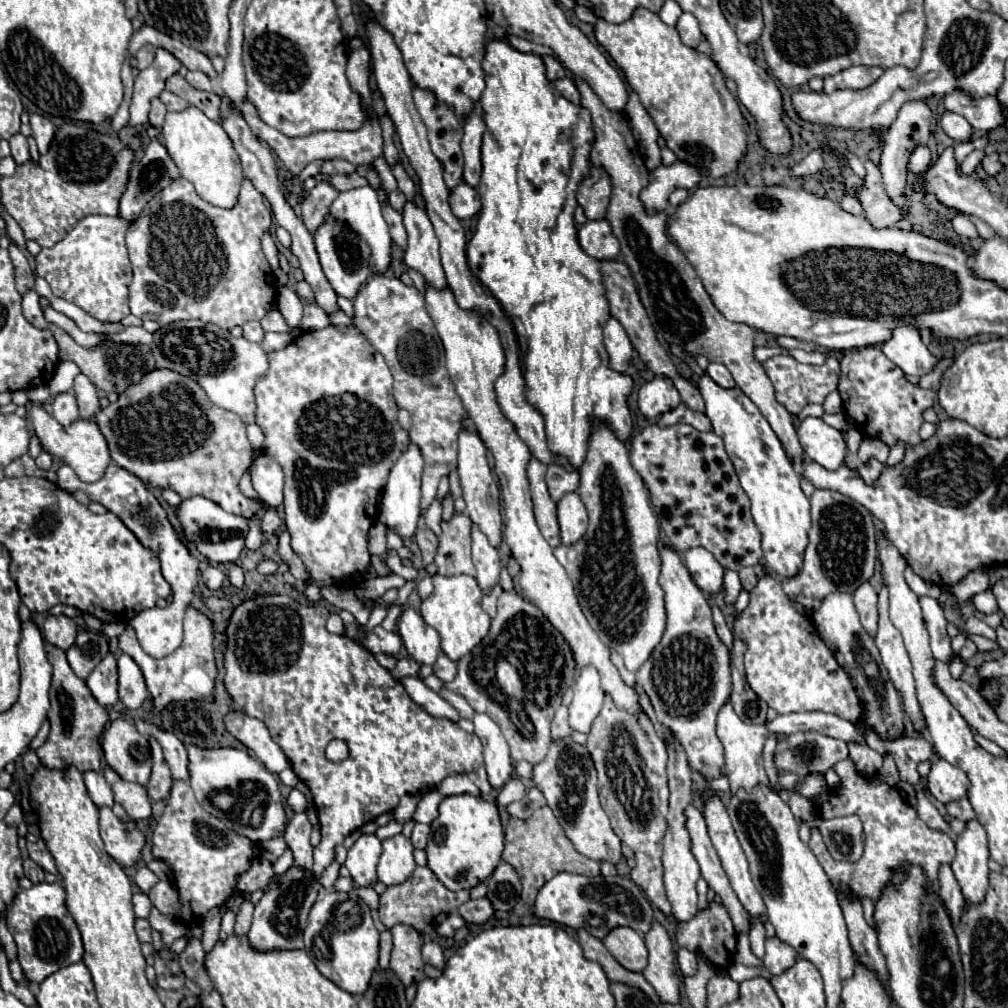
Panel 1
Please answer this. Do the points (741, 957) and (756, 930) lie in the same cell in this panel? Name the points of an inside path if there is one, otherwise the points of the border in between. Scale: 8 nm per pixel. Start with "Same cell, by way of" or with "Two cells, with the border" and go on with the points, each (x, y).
Two cells, with the border (749, 931), (749, 939), (752, 952), (758, 958), (763, 959)

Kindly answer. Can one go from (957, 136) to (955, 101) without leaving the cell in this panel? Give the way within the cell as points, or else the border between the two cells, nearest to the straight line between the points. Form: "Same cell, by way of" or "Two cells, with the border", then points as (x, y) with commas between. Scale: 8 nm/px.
Two cells, with the border (942, 110), (955, 112), (966, 118), (975, 133)

